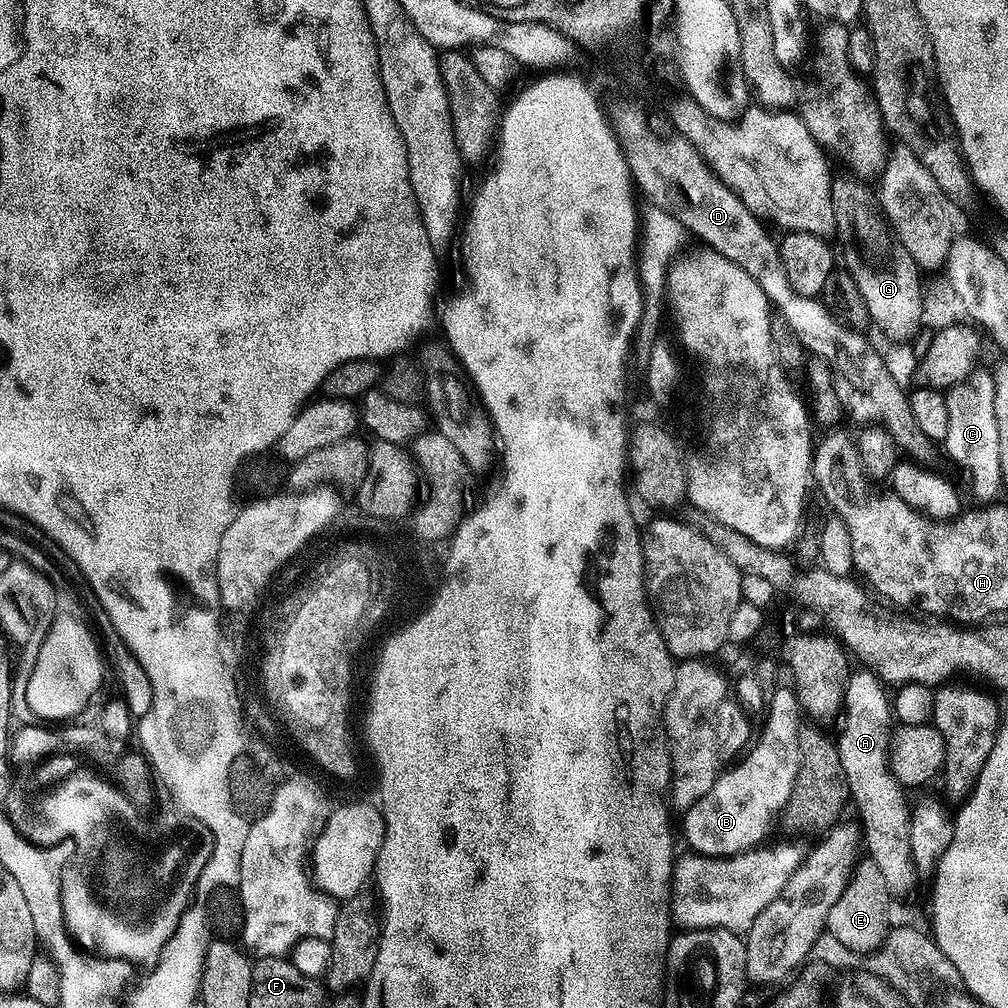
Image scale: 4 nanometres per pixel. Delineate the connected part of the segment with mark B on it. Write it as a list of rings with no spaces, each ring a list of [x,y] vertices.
[[[791,687],[780,688],[767,701],[768,721],[764,733],[755,740],[742,758],[737,759],[702,794],[702,798],[687,805],[684,816],[684,836],[693,853],[707,858],[729,858],[740,852],[761,847],[772,832],[780,811],[789,807],[796,779],[800,776],[798,730],[802,723],[799,698]]]

